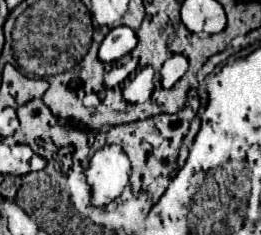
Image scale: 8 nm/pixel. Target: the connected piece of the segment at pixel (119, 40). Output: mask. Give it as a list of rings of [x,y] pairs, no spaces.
[[[127,26],[113,28],[105,36],[105,40],[101,42],[99,60],[101,62],[115,62],[115,60],[123,58],[125,54],[129,54],[135,46],[137,46],[137,36],[131,28],[127,28]]]

